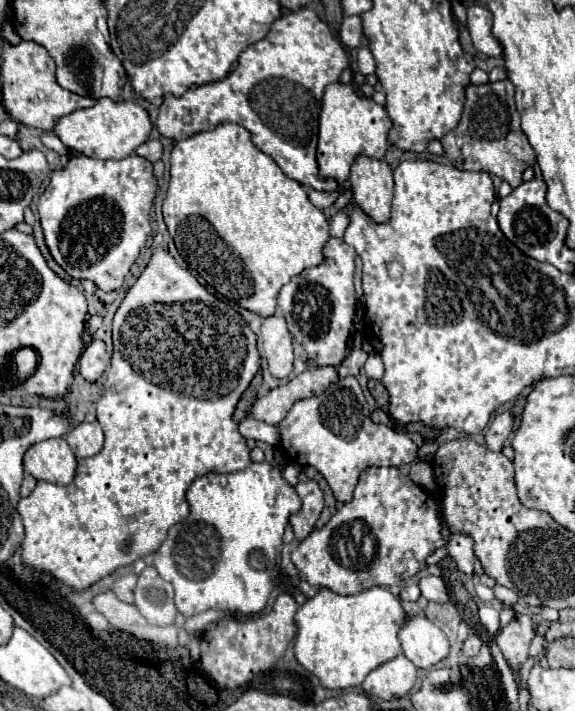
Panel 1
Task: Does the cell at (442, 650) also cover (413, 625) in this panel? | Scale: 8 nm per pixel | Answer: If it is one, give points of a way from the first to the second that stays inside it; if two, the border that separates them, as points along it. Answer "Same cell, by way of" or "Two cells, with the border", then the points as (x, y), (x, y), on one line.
Same cell, by way of (434, 641)

